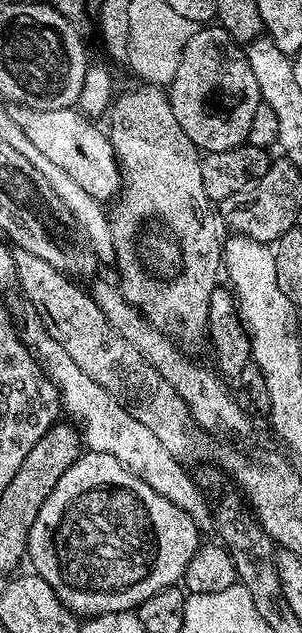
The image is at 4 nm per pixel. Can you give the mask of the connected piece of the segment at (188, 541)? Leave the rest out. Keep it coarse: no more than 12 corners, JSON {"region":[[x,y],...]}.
{"region":[[108,453],[56,481],[26,550],[79,617],[175,586],[199,524]]}

